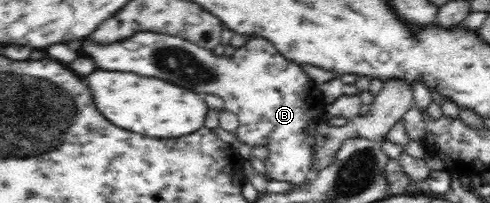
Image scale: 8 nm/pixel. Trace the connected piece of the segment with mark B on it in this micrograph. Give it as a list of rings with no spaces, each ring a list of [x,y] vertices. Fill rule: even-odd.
[[[154,31],[135,33],[127,39],[113,41],[107,45],[97,43],[93,37],[83,37],[83,39],[79,39],[79,43],[81,43],[81,51],[93,61],[95,69],[139,73],[145,77],[157,77],[157,79],[181,85],[185,89],[193,89],[197,93],[201,91],[201,93],[219,95],[225,101],[226,110],[236,113],[239,118],[239,127],[234,133],[233,141],[249,146],[269,146],[269,155],[264,160],[264,164],[266,173],[271,176],[271,179],[301,183],[307,177],[312,176],[310,147],[313,146],[315,138],[305,136],[305,127],[309,127],[312,122],[321,122],[325,119],[326,105],[317,94],[317,85],[309,80],[309,77],[303,72],[302,66],[288,61],[269,40],[264,38],[247,39],[247,43],[236,50],[232,59],[214,56],[211,51],[201,49],[198,45],[183,38]]]

